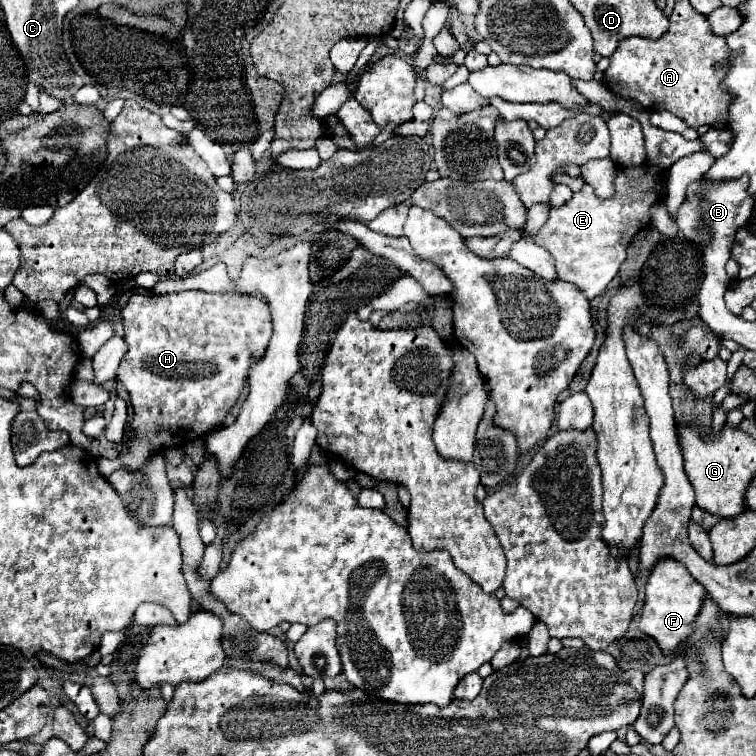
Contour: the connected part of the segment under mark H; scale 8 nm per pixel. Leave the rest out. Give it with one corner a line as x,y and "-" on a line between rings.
201,290
165,296
133,294
121,310
121,320
129,350
117,368
117,380
131,396
133,420
129,424
127,452
119,454
117,460
99,460
97,466
103,478
121,468
139,472
161,448
185,444
223,426
227,412
239,400
253,362
265,354
273,330
269,306
261,296
209,294

